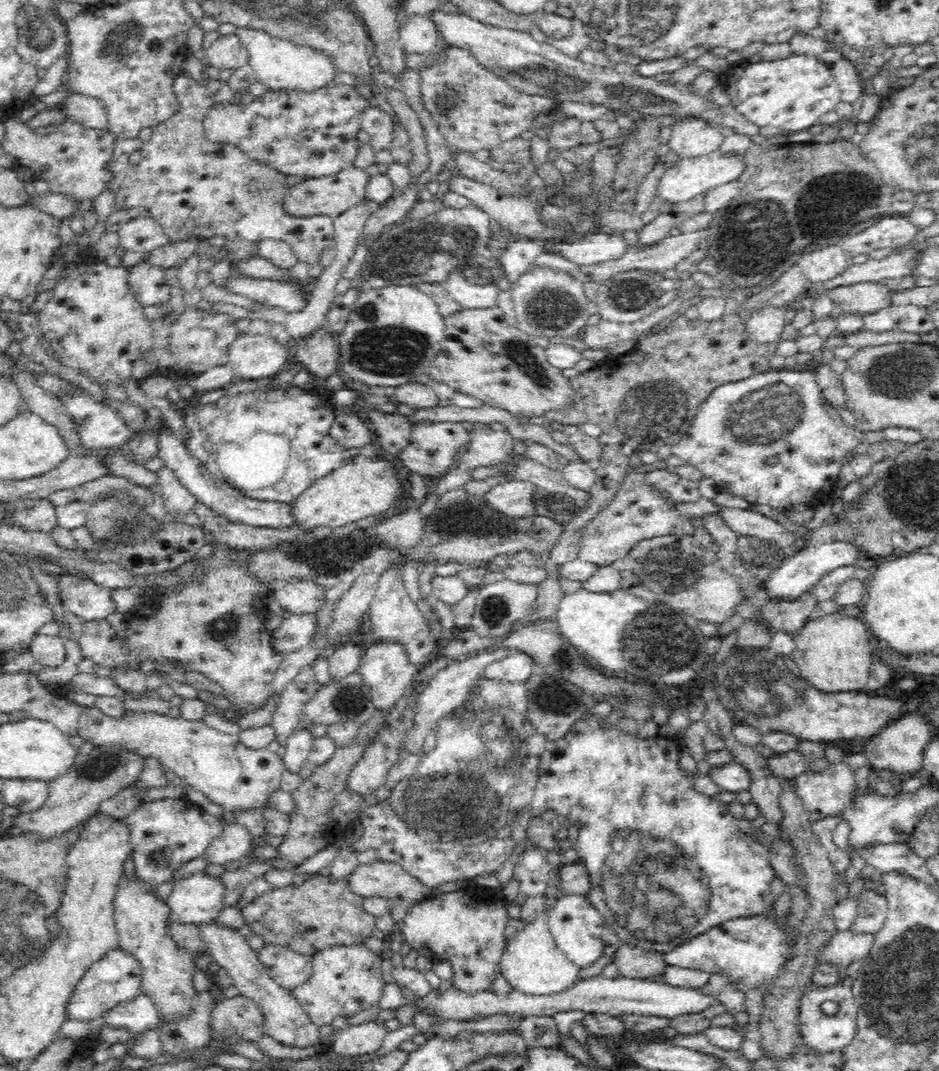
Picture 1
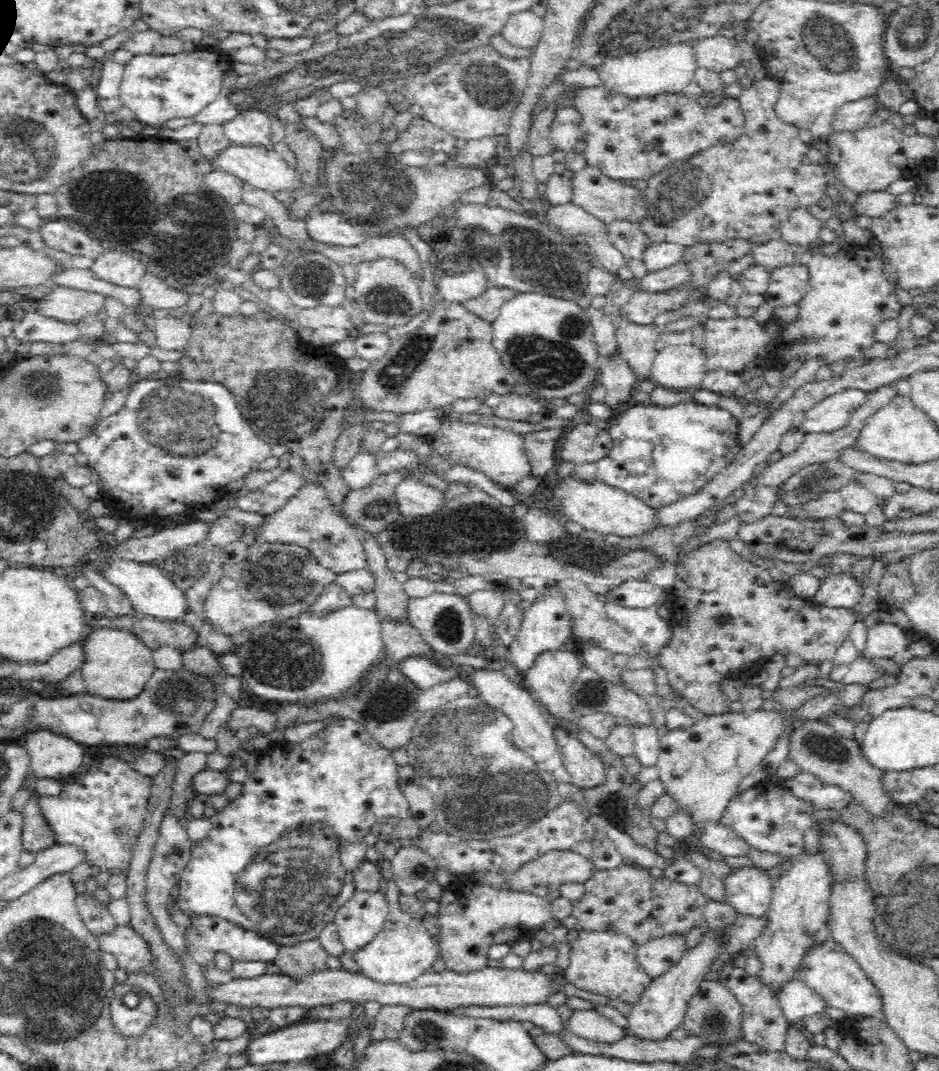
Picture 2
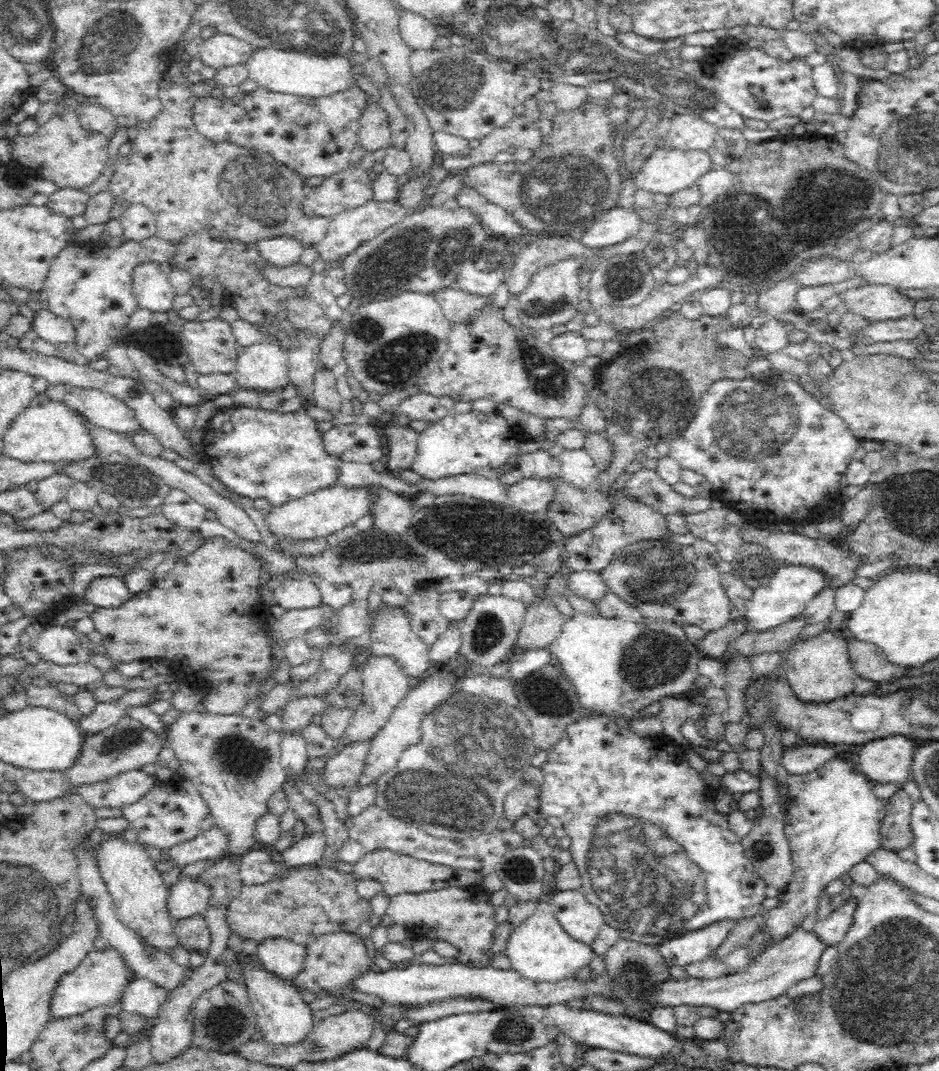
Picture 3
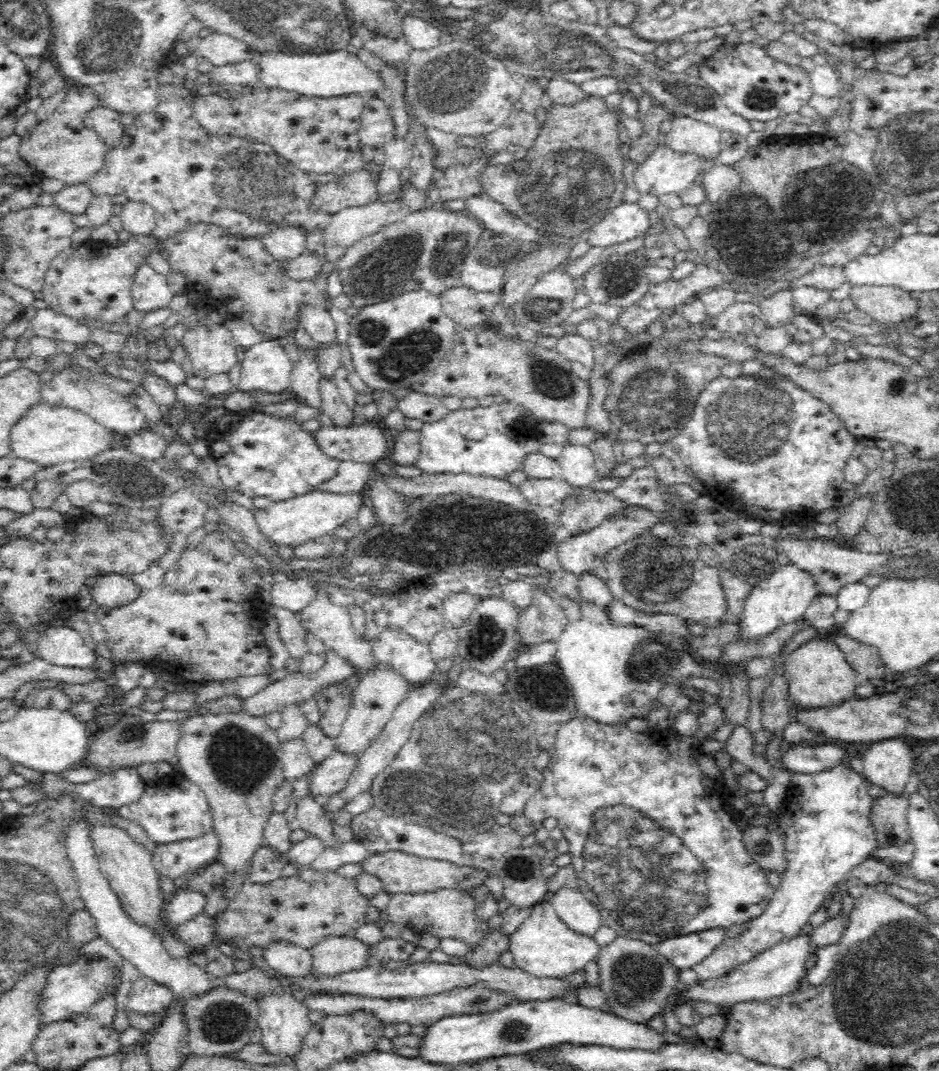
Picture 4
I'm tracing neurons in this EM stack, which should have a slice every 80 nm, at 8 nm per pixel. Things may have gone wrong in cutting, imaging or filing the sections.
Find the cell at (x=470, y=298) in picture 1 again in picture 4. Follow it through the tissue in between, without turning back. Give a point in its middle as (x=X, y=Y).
(x=482, y=279)

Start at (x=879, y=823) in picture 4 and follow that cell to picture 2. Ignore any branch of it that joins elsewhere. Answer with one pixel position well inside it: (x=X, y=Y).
(x=37, y=834)

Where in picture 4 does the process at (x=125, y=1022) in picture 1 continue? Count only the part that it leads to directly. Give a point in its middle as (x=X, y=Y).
(x=147, y=996)

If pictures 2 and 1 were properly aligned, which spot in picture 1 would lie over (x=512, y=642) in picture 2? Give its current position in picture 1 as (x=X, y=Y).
(x=428, y=637)

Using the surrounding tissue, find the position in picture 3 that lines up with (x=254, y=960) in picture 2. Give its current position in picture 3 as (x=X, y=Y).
(x=684, y=960)

